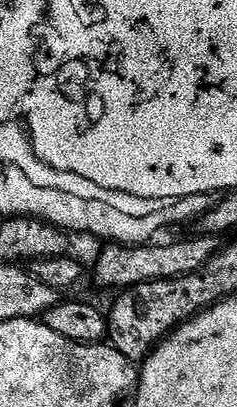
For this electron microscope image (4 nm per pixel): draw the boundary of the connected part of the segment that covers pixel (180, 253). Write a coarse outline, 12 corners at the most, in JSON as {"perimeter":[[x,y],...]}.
{"perimeter":[[216,236],[139,247],[108,242],[103,287],[126,289],[197,273]]}

